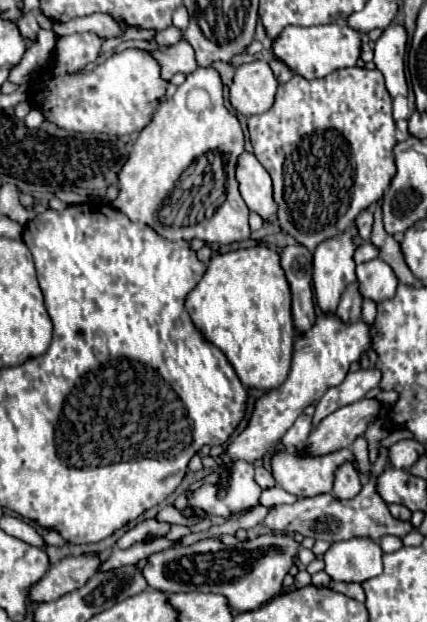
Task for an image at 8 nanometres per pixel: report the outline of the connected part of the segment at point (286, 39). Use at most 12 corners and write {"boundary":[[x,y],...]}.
{"boundary":[[346,24],[286,26],[272,52],[306,80],[360,58]]}

